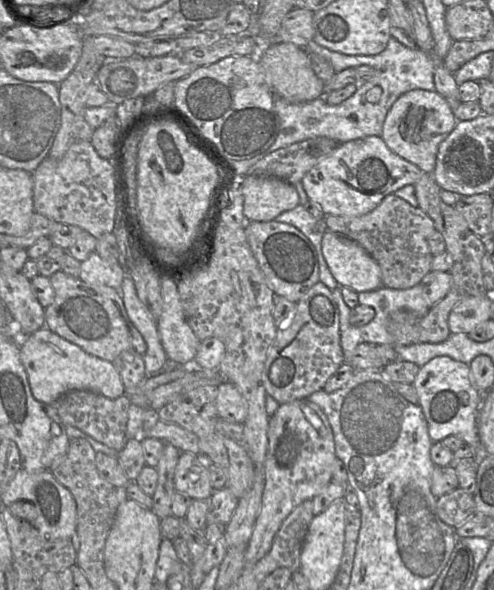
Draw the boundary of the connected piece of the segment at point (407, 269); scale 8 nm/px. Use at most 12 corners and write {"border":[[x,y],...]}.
{"border":[[301,181],[299,204],[362,246],[382,286],[431,271],[433,220],[394,194],[360,216],[324,215]]}

